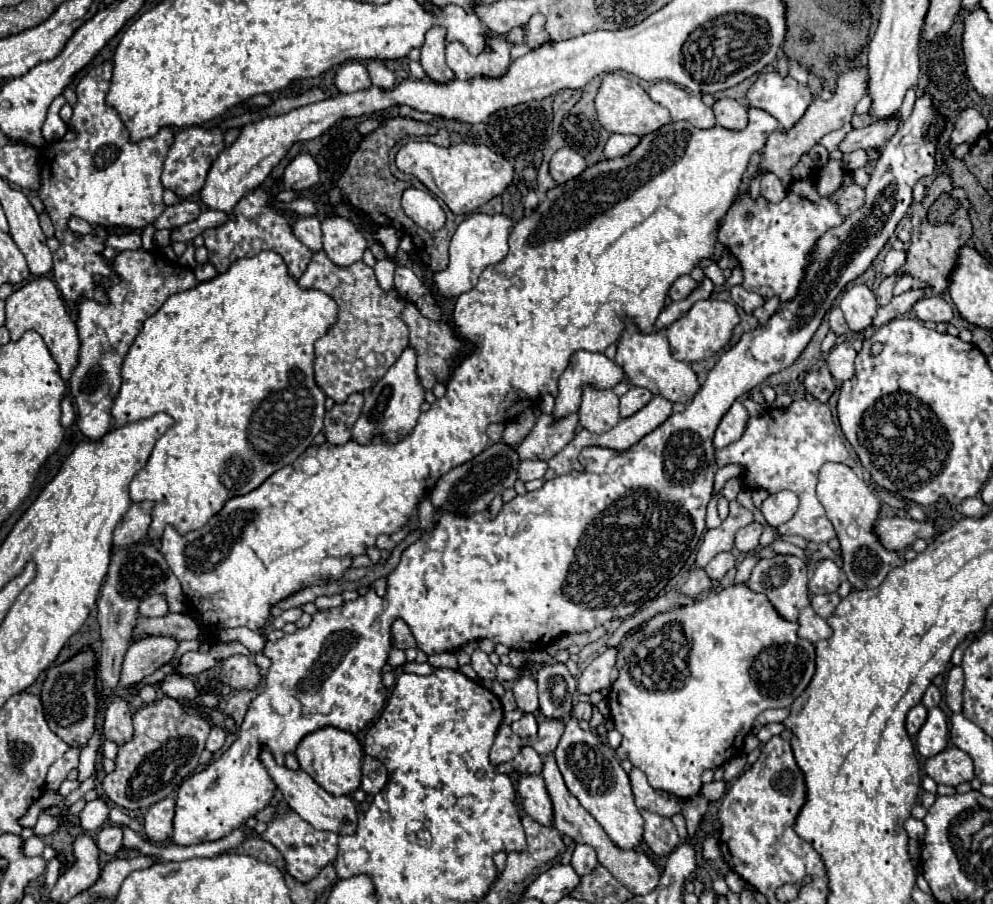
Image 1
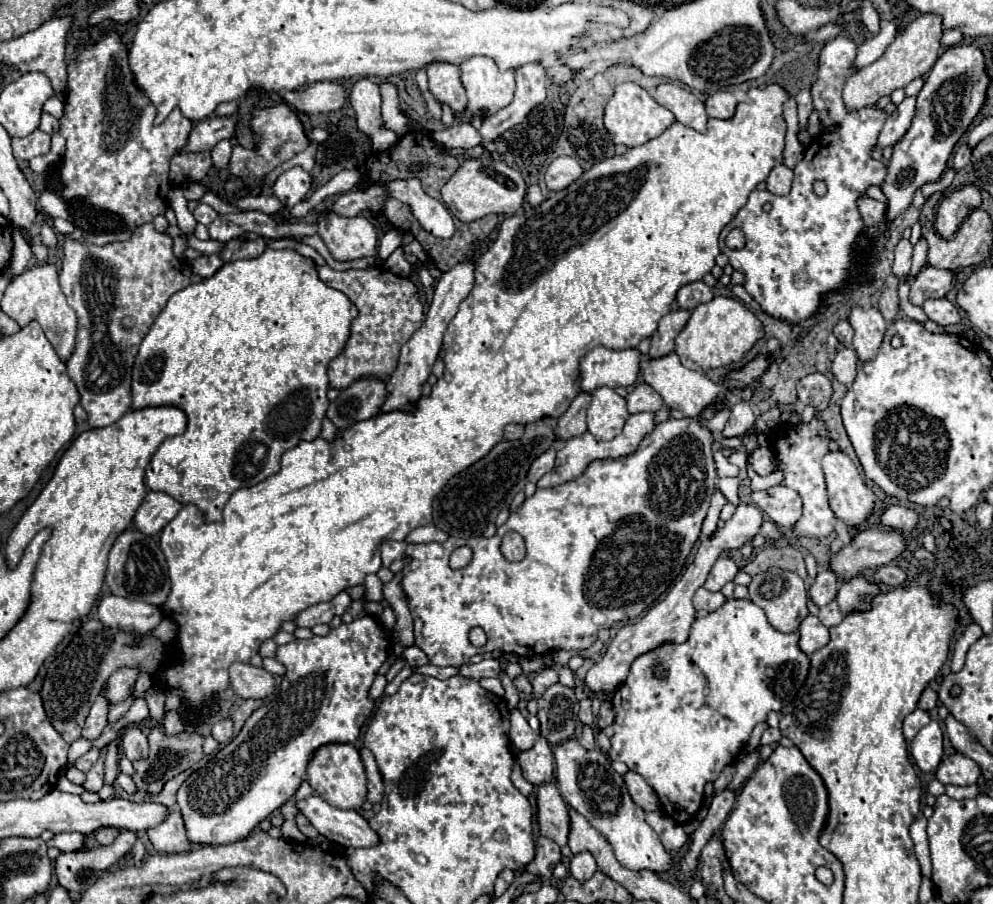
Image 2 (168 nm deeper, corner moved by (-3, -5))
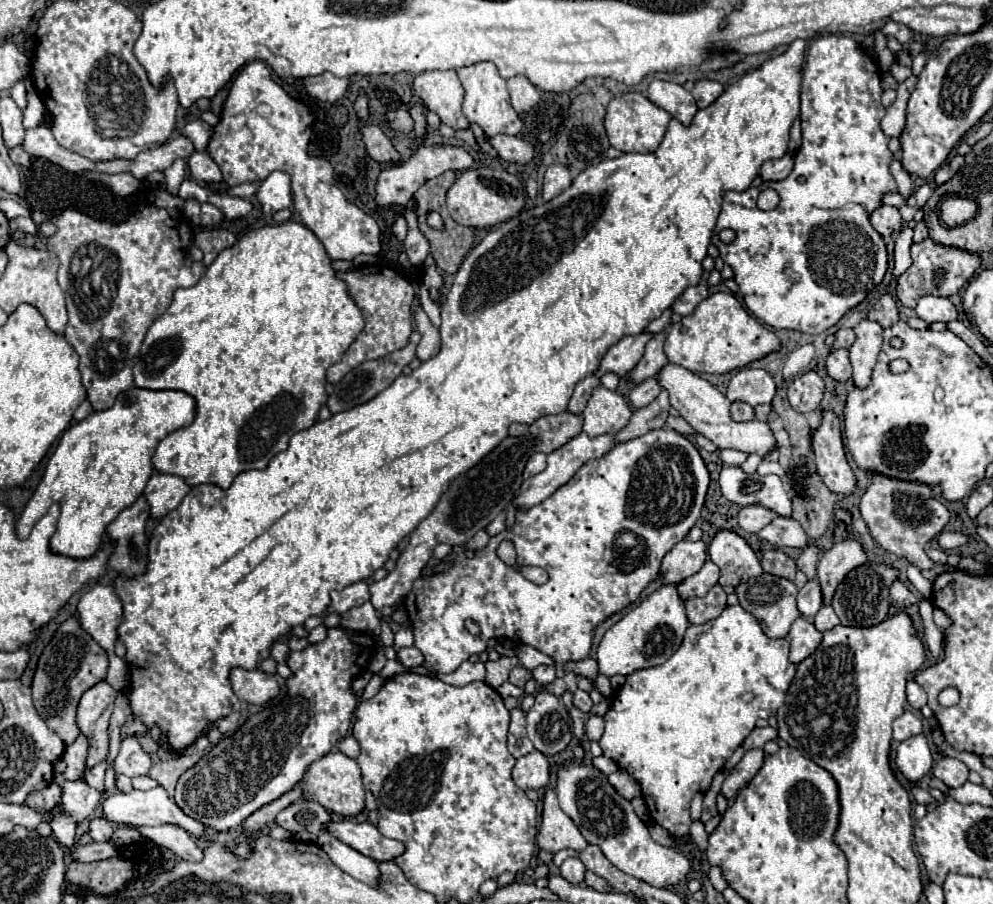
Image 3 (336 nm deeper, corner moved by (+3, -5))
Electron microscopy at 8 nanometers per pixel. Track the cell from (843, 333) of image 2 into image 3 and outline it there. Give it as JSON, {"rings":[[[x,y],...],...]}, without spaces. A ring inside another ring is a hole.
{"rings":[[[838,329],[836,331],[836,341],[834,341],[834,347],[836,349],[840,349],[840,347],[850,347],[852,343],[854,343],[854,331],[852,329]]]}

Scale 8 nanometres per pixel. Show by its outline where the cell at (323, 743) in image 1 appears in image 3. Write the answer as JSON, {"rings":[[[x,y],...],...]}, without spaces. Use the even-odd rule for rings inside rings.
{"rings":[[[338,749],[330,751],[328,755],[324,755],[322,759],[314,761],[308,767],[304,775],[304,791],[314,801],[318,801],[324,809],[328,809],[330,813],[342,815],[342,817],[354,817],[356,813],[364,809],[364,785],[360,779],[360,767],[354,759],[346,757]]]}

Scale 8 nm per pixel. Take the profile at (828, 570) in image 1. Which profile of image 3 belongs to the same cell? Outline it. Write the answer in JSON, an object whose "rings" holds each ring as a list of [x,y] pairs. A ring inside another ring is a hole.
{"rings":[[[808,581],[798,591],[798,609],[804,617],[812,617],[822,607],[822,591],[818,581]]]}

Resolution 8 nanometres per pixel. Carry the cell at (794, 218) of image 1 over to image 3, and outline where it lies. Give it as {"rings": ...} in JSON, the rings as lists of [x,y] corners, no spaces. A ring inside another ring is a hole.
{"rings":[[[824,35],[824,37],[814,39],[810,43],[810,49],[808,49],[808,55],[806,55],[806,69],[802,73],[802,111],[800,111],[800,119],[802,119],[802,147],[796,153],[792,173],[784,181],[778,181],[778,183],[762,183],[758,189],[750,187],[750,189],[746,189],[742,193],[728,191],[724,195],[724,205],[722,205],[722,213],[718,217],[718,223],[716,223],[716,231],[714,231],[712,243],[720,249],[720,257],[724,259],[724,263],[728,263],[732,267],[734,281],[740,287],[740,293],[742,293],[742,299],[744,299],[746,307],[760,321],[764,321],[770,327],[776,327],[776,329],[796,329],[796,331],[812,333],[812,335],[824,333],[826,329],[836,325],[844,317],[844,313],[848,309],[852,309],[860,301],[864,301],[868,291],[872,291],[884,279],[884,273],[886,273],[886,267],[888,267],[886,245],[884,245],[882,237],[878,235],[878,231],[868,221],[868,213],[874,211],[878,205],[882,205],[882,195],[888,193],[888,191],[896,191],[896,181],[894,181],[894,177],[888,171],[888,163],[892,161],[892,153],[888,151],[888,137],[880,129],[880,119],[886,113],[886,109],[880,103],[880,95],[882,95],[882,89],[880,89],[878,65],[876,65],[876,61],[872,61],[858,47],[858,43],[852,37],[848,37],[848,35]],[[796,177],[804,177],[806,183],[796,183],[794,181]],[[766,187],[772,187],[780,195],[780,203],[772,211],[760,211],[756,207],[756,199],[758,199],[760,191],[766,189]],[[722,229],[734,229],[736,231],[736,239],[732,243],[728,243],[728,245],[722,243],[718,239],[718,231],[722,231]]]}

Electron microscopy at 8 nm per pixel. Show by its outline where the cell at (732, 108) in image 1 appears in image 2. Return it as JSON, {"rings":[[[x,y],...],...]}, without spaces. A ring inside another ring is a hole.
{"rings":[[[716,91],[706,97],[706,113],[708,117],[718,117],[718,119],[728,119],[736,111],[736,97],[730,91]]]}

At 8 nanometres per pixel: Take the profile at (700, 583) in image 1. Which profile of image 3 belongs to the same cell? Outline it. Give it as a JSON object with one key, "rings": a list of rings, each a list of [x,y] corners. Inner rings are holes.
{"rings":[[[714,585],[708,595],[692,597],[686,601],[686,613],[690,623],[706,623],[722,613],[726,607],[726,593],[720,585]]]}

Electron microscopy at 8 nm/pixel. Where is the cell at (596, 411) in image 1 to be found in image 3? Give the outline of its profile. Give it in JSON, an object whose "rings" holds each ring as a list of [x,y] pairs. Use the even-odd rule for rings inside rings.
{"rings":[[[598,385],[592,391],[592,397],[582,413],[584,417],[584,431],[594,439],[604,433],[618,433],[622,427],[628,425],[632,409],[628,407],[626,399],[620,393],[608,391],[606,387]]]}

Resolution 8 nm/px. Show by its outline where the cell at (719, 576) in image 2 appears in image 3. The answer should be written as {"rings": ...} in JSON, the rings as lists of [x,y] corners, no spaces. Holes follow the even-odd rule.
{"rings":[[[710,559],[704,563],[704,567],[694,573],[692,577],[684,579],[680,585],[678,585],[678,593],[688,599],[688,597],[704,597],[720,579],[720,569],[716,563],[712,563]]]}

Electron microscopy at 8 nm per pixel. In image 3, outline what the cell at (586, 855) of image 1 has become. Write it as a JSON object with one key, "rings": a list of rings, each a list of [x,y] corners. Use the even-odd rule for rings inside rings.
{"rings":[[[570,857],[560,865],[560,875],[572,885],[582,885],[584,873],[586,873],[586,867],[578,857]]]}

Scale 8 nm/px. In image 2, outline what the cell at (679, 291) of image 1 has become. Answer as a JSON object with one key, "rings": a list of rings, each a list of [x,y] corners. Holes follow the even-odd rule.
{"rings":[[[694,281],[694,283],[684,285],[684,287],[678,291],[676,301],[678,301],[678,305],[680,305],[682,309],[692,311],[696,305],[712,301],[712,297],[714,297],[714,293],[712,293],[712,289],[710,289],[704,281]]]}

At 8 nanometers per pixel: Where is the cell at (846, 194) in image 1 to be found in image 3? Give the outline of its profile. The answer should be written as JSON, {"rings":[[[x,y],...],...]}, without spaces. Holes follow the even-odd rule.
{"rings":[[[882,205],[882,207],[874,209],[870,213],[870,223],[884,239],[888,239],[894,231],[902,229],[900,213],[898,213],[896,207],[890,207],[890,205]]]}

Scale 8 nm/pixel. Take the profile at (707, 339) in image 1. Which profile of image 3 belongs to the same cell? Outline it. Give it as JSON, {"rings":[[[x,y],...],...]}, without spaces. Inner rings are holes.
{"rings":[[[712,293],[694,309],[692,315],[670,325],[664,343],[668,361],[682,365],[692,373],[728,373],[778,349],[778,337],[758,319],[750,317],[732,293]]]}

